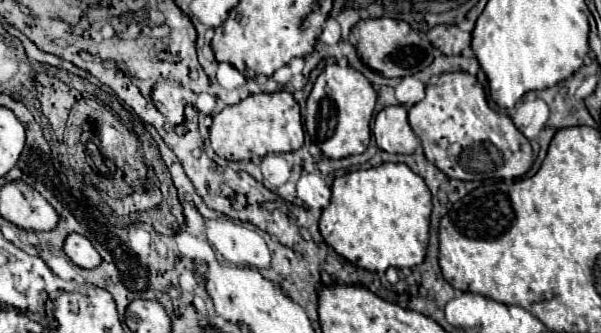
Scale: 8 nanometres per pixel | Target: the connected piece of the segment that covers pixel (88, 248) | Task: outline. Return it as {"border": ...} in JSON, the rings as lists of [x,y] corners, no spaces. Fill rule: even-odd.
{"border":[[[71,233],[65,239],[65,253],[81,269],[95,269],[101,263],[101,257],[93,247],[93,243],[77,233]]]}

